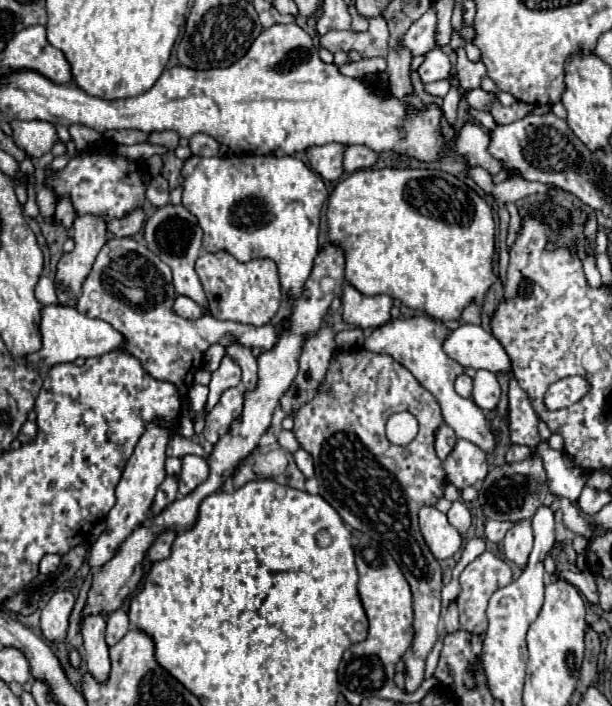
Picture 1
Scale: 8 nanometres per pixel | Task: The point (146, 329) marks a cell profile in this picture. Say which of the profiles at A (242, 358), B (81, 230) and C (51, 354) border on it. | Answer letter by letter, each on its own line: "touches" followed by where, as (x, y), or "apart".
A: touches (239, 342)
B: touches (90, 271)
C: touches (102, 320)

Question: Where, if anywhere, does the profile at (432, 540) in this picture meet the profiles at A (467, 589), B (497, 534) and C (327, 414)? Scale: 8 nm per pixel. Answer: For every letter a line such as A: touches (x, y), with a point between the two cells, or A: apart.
A: apart
B: apart
C: touches (422, 533)

